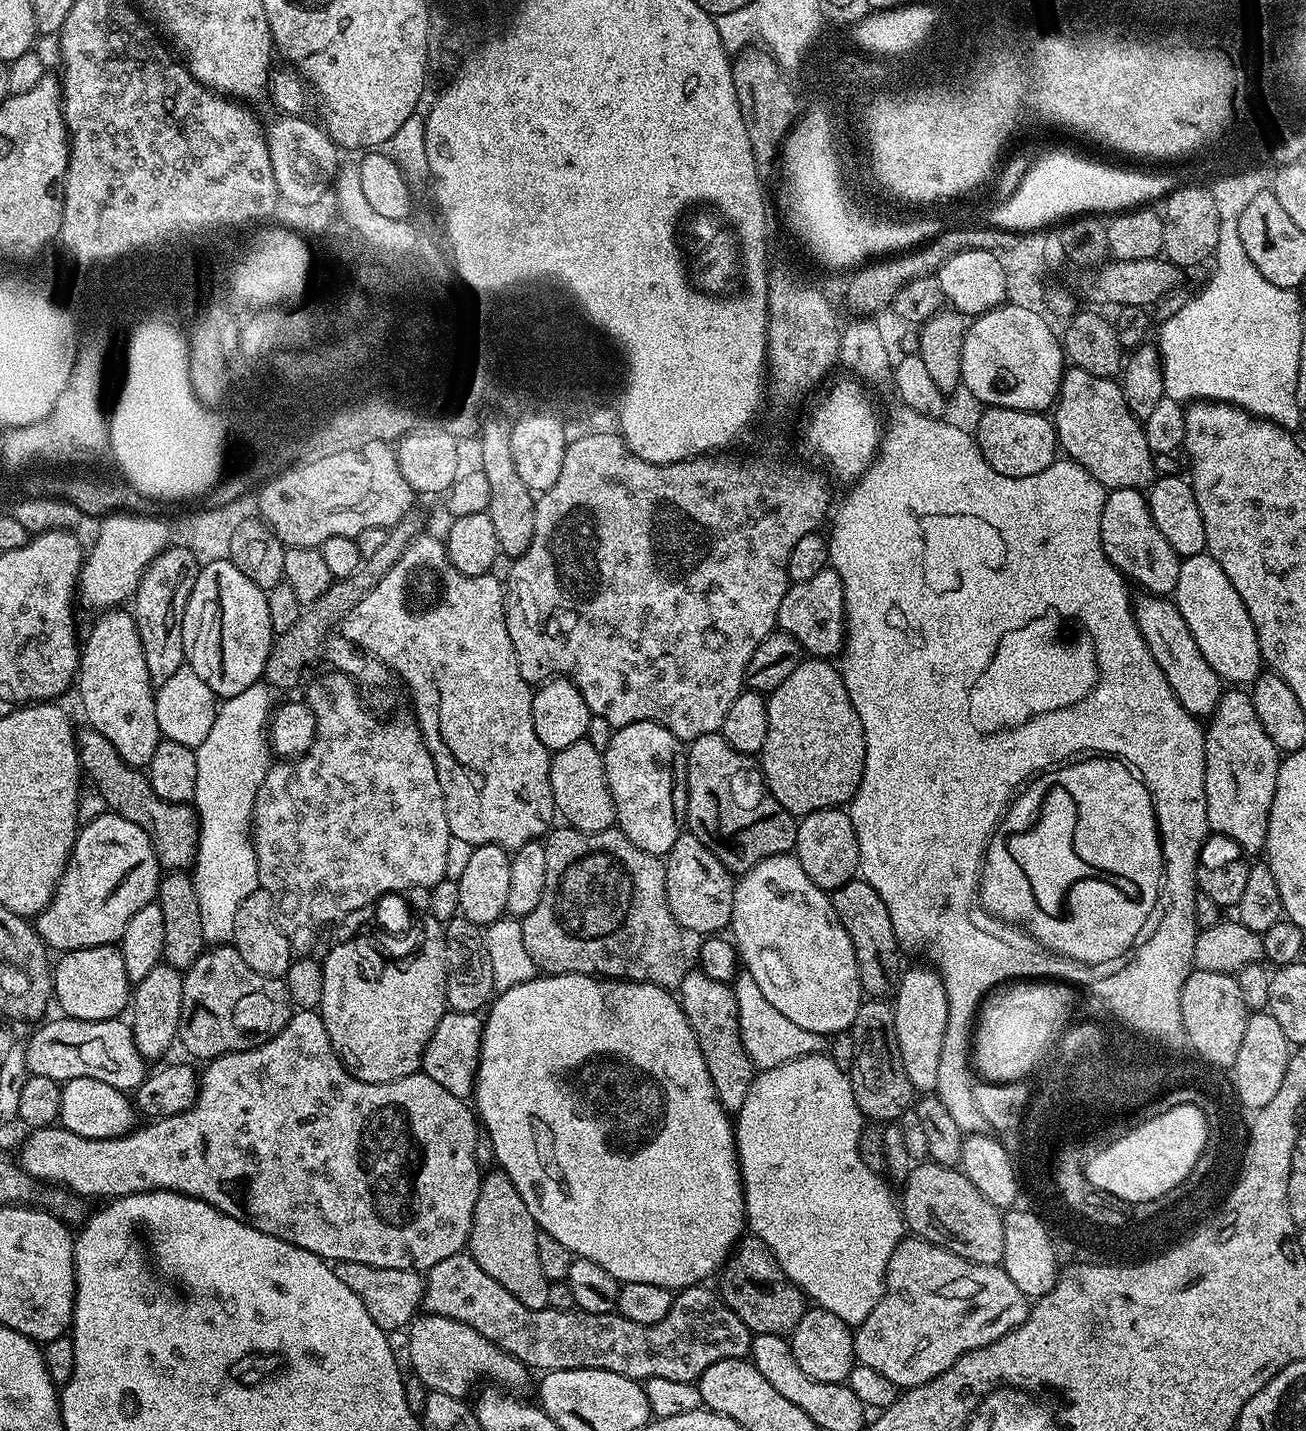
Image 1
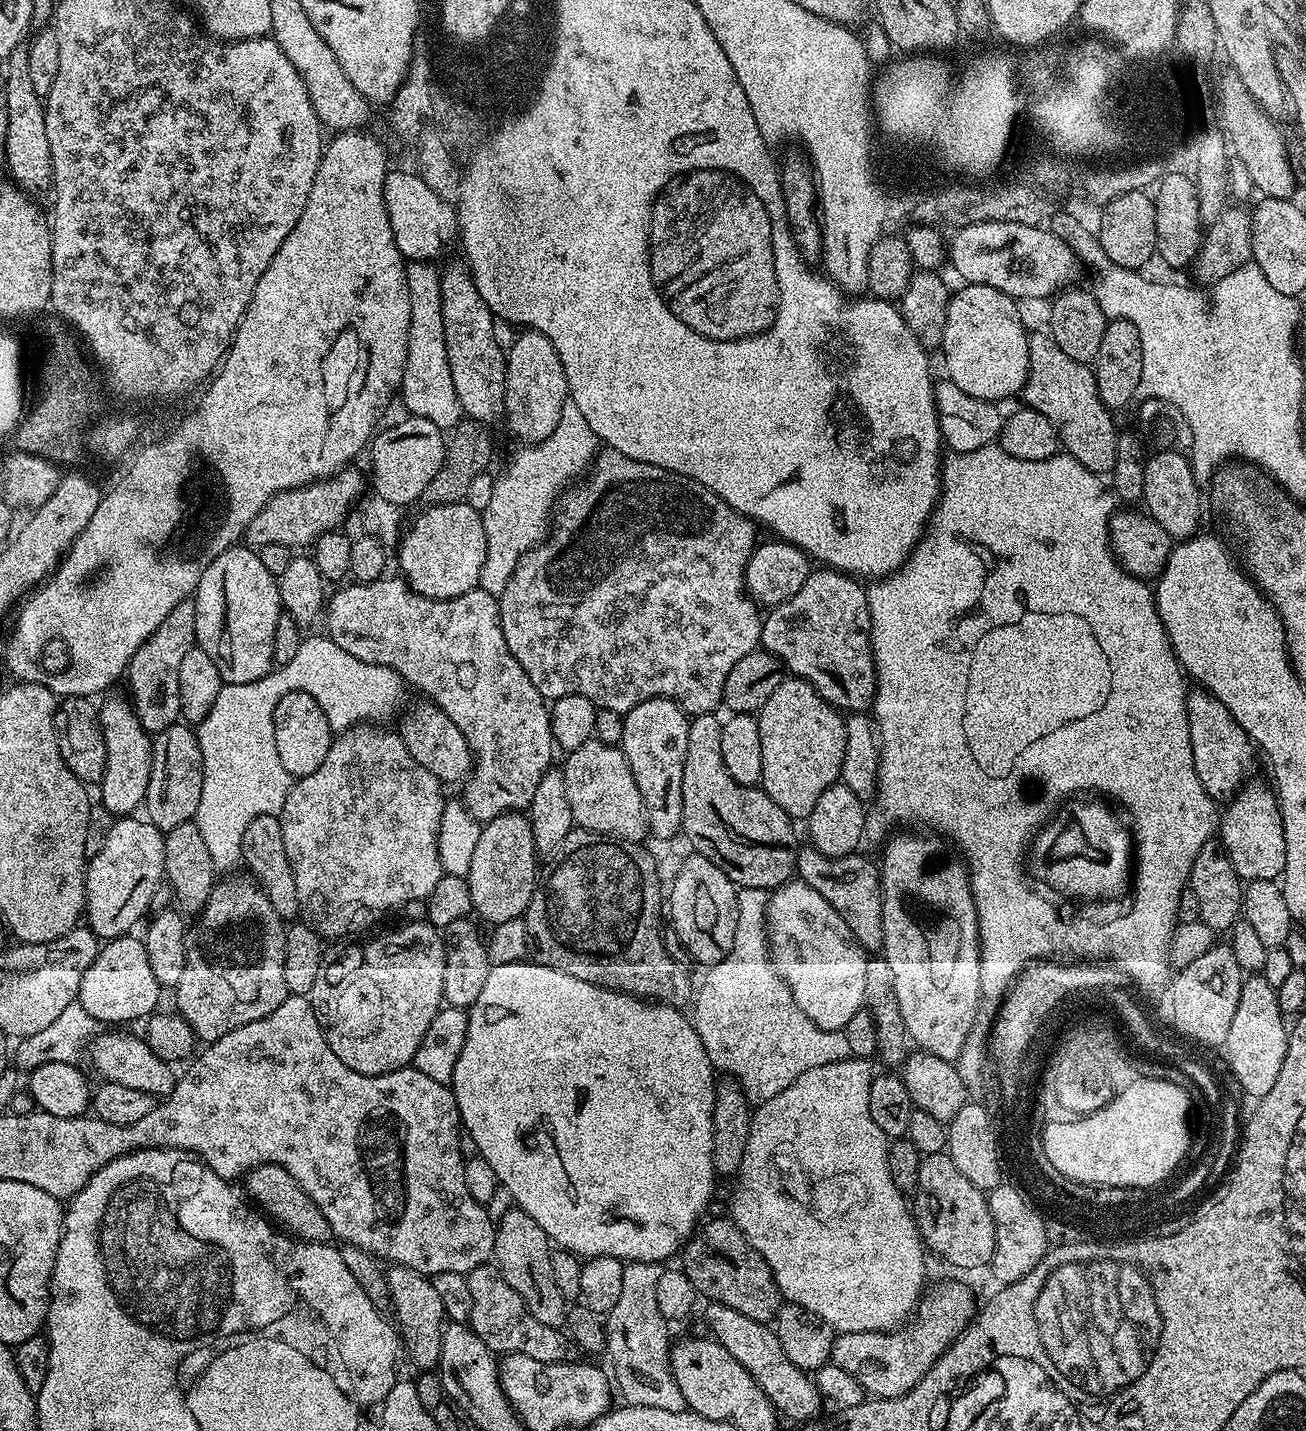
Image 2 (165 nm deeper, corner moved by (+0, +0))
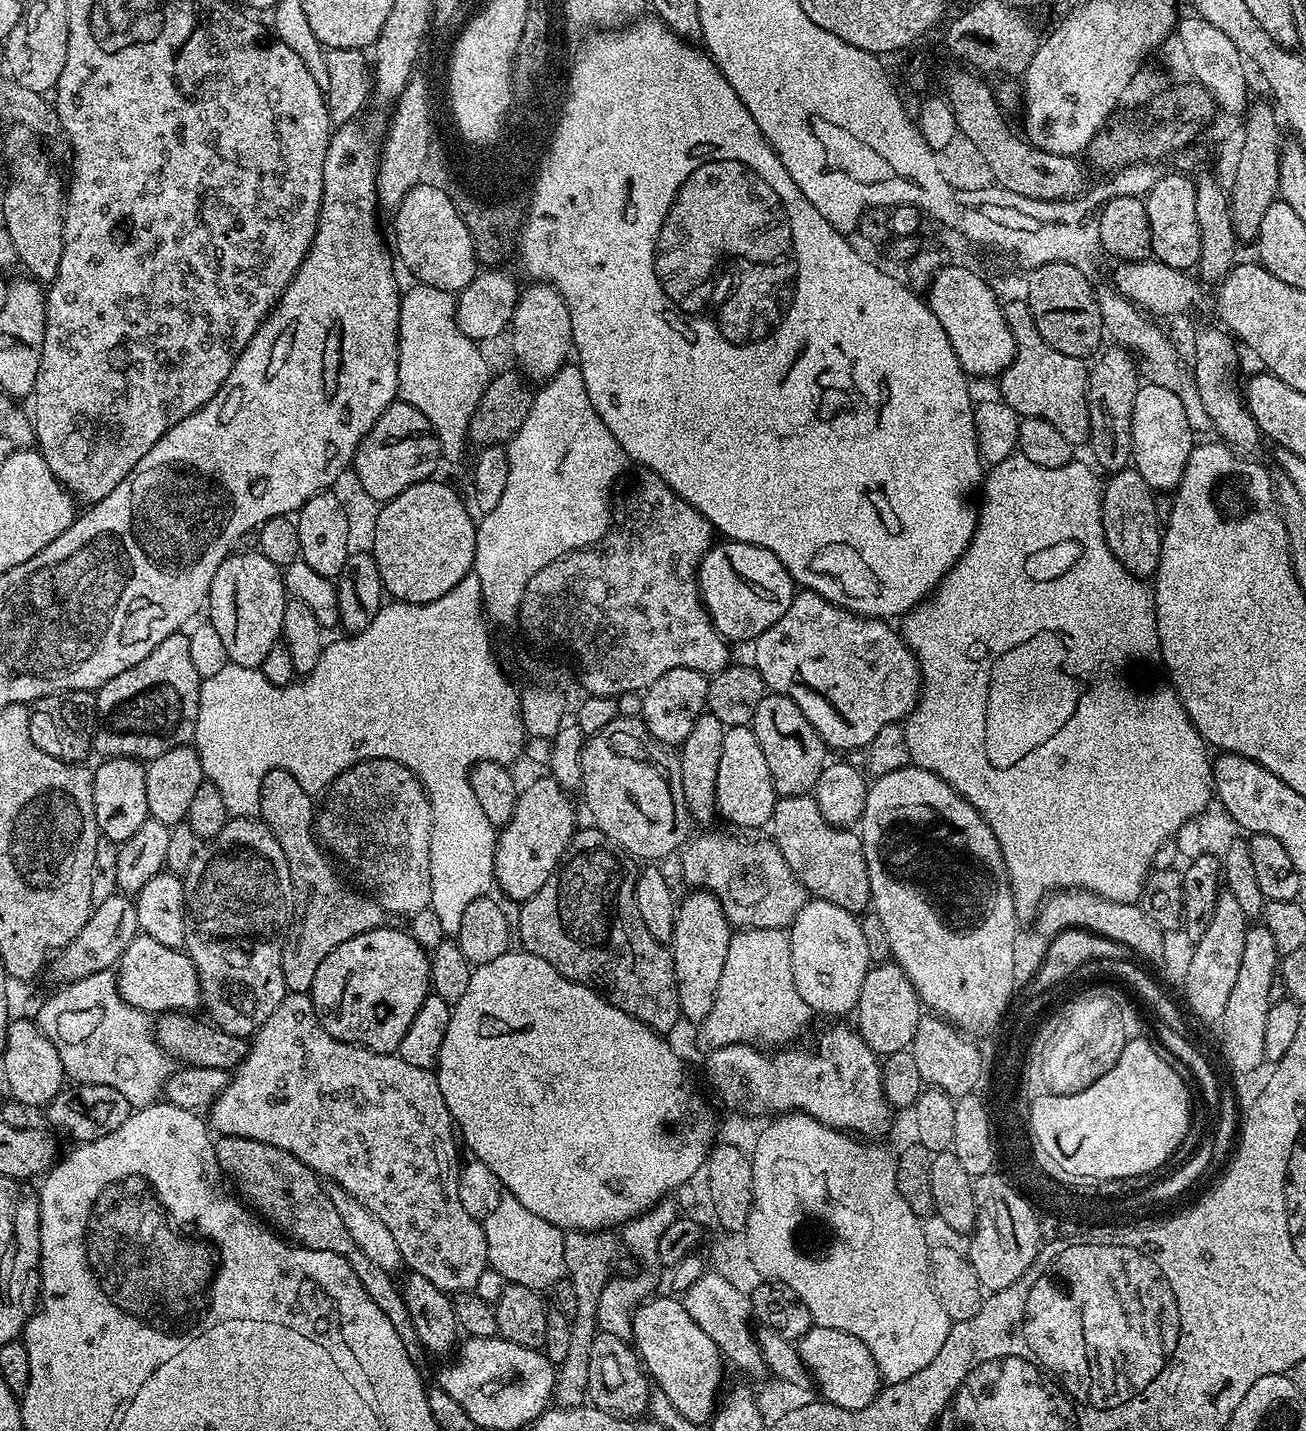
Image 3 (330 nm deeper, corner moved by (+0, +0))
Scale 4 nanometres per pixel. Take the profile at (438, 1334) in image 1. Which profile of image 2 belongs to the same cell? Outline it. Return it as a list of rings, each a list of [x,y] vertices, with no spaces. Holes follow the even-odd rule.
[[[392,1264],[388,1272],[388,1296],[396,1303],[394,1324],[402,1341],[403,1351],[420,1370],[432,1370],[440,1363],[440,1343],[446,1323],[442,1294],[423,1272],[416,1272],[406,1264]]]

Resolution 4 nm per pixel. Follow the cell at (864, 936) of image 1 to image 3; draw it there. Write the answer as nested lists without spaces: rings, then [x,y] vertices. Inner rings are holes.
[[[815,795],[781,796],[776,801],[770,821],[770,839],[778,846],[786,866],[815,899],[834,902],[853,914],[869,911],[872,902],[870,874],[866,870],[864,844],[855,831],[836,828],[818,810]]]

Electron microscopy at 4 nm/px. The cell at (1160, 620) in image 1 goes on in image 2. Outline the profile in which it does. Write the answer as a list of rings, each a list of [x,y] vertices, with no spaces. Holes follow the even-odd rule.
[[[1196,686],[1189,691],[1186,698],[1186,718],[1190,722],[1190,750],[1194,754],[1194,770],[1198,770],[1198,782],[1202,782],[1206,794],[1210,794],[1213,800],[1227,801],[1235,796],[1251,777],[1248,775],[1256,768],[1258,749],[1246,734],[1246,730],[1238,726],[1234,714],[1230,714],[1230,710],[1226,710],[1226,706],[1222,706],[1222,702],[1218,702],[1218,698],[1214,698],[1205,688]]]

